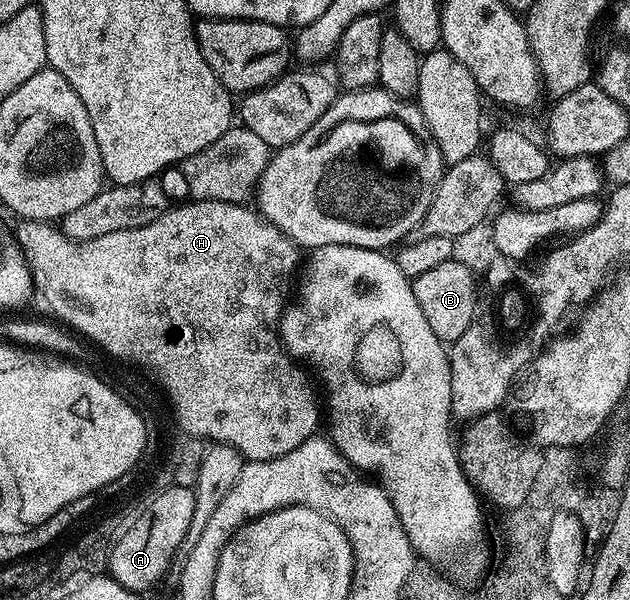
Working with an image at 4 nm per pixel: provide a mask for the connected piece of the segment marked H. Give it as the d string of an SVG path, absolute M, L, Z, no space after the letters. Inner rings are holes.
M191 200L186 203L180 208L171 206L167 212L148 225L116 230L92 240L73 240L45 220L20 219L17 238L30 263L34 287L38 295L39 292L43 295L44 302L51 307L51 312L56 317L51 316L75 332L83 328L81 336L87 340L91 339L109 355L116 356L119 360L132 360L133 363L140 364L145 371L152 372L171 403L171 412L175 415L181 431L188 432L191 436L200 436L201 439L207 440L206 442L229 444L236 448L247 462L272 460L281 454L287 454L289 450L295 450L297 446L301 446L301 442L316 435L318 428L315 427L318 424L320 427L321 424L321 404L320 401L319 404L315 401L315 392L307 381L308 373L288 356L287 349L279 339L279 320L283 317L285 301L288 299L287 287L291 284L291 275L294 274L295 267L298 264L300 267L301 264L300 249L285 233L277 230L277 226L263 219L258 211L251 209L250 212L243 204L230 204L220 200Z

